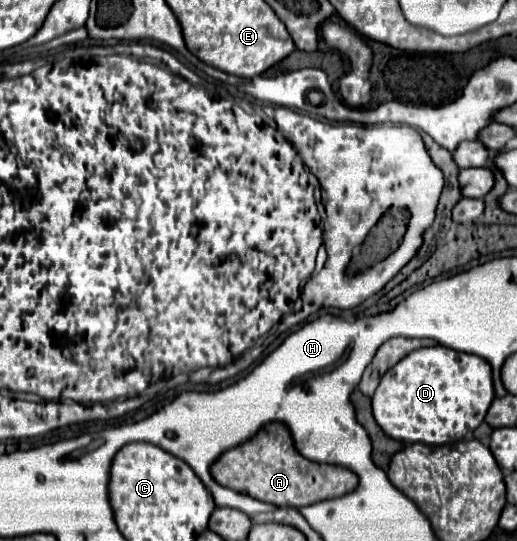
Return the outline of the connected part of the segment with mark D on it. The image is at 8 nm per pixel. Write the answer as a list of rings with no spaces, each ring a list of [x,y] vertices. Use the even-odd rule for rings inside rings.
[[[434,345],[412,351],[392,371],[386,371],[372,397],[372,407],[378,425],[394,439],[448,445],[466,439],[484,421],[492,399],[494,385],[488,361]]]

